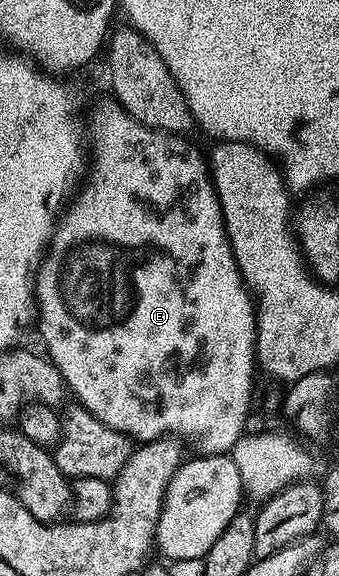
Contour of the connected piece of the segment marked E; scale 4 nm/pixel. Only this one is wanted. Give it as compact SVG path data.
M108 100L99 102L94 107L93 114L90 117L88 114L87 145L91 150L91 160L87 165L87 176L84 178L80 188L76 190L71 204L60 214L59 220L53 230L53 238L49 240L49 247L45 250L45 256L42 257L40 265L35 270L35 305L39 310L41 337L45 340L46 347L49 348L47 350L47 356L52 361L53 366L61 373L68 392L72 396L73 393L77 396L74 398L76 398L83 408L91 411L91 415L95 415L95 419L107 423L107 427L111 427L115 431L127 435L134 442L144 443L146 441L158 441L160 437L175 437L185 443L194 441L197 444L196 452L201 455L207 453L229 453L235 447L237 440L245 436L247 432L247 426L245 424L249 421L249 408L253 405L253 373L255 374L255 362L257 360L257 310L255 308L254 298L251 296L251 290L241 278L241 272L235 263L235 255L229 246L229 236L225 233L225 224L223 223L221 208L219 207L219 199L213 186L213 179L209 176L209 162L206 154L204 152L200 153L188 141L190 139L188 136L179 133L162 133L159 129L147 127L143 123L136 121L122 105L117 104L116 100Z

